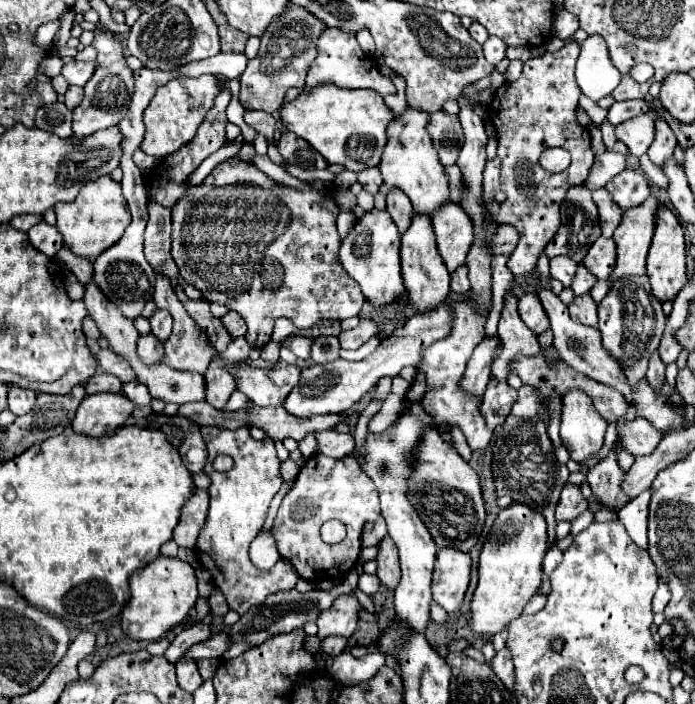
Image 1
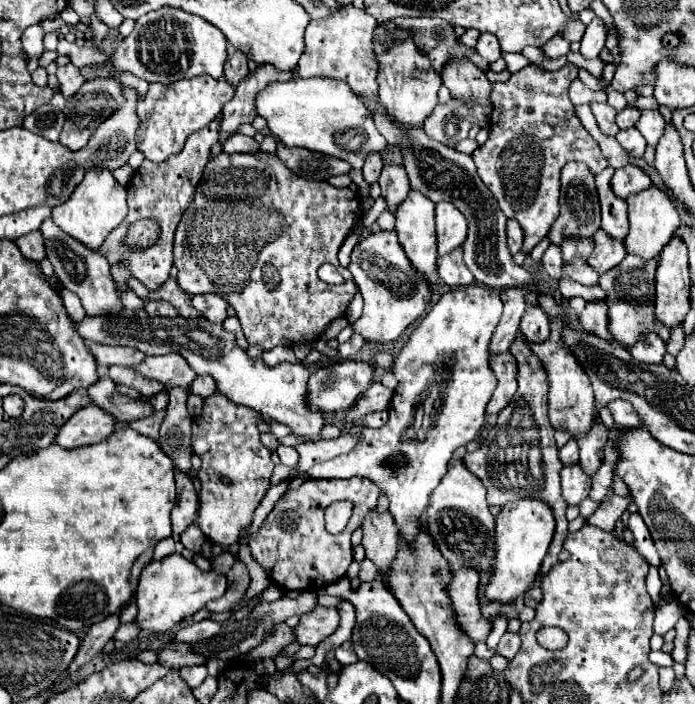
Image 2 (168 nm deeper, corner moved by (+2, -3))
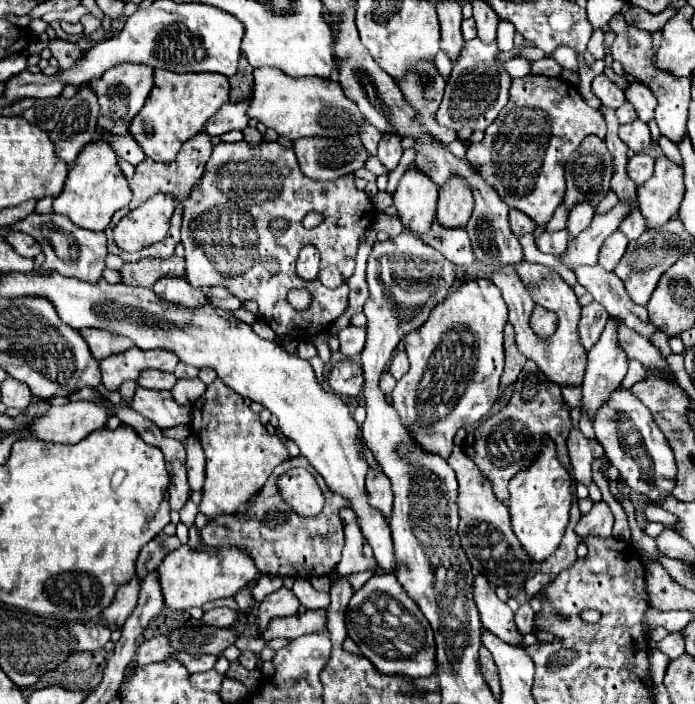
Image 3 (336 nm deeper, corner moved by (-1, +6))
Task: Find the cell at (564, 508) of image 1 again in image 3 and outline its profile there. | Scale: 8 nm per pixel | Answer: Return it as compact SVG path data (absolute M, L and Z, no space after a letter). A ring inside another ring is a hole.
M572 429L568 437L568 455L574 467L574 477L582 485L592 483L592 463L604 457L604 449L598 441L590 441L582 435L582 431Z

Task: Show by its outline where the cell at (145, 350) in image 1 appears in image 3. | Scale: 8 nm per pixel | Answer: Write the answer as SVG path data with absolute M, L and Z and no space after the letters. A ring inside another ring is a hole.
M82 329L80 331L82 337L86 339L92 355L100 361L106 359L108 355L116 355L116 353L124 353L128 349L134 347L134 343L130 339L124 339L120 335L112 335L110 331L92 331L92 329Z

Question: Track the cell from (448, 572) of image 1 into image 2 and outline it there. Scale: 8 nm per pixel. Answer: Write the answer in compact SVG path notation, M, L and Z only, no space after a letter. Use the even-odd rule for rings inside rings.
M471 568L453 570L453 584L449 596L453 600L453 610L457 612L457 622L475 642L485 642L491 632L491 622L485 622L479 608L479 572Z

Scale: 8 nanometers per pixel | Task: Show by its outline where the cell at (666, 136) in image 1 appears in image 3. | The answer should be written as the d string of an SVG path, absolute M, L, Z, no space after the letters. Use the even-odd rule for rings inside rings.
M630 83L630 87L626 89L626 99L634 105L640 121L650 123L654 119L656 97L652 95L652 91L646 85L642 85L642 83Z

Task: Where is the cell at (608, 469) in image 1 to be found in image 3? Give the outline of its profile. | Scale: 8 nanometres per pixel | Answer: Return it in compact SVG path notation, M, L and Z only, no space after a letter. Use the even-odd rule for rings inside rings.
M610 319L600 339L588 351L588 369L582 383L580 409L592 417L600 403L608 403L608 395L622 383L628 369L626 353L616 341L616 323Z

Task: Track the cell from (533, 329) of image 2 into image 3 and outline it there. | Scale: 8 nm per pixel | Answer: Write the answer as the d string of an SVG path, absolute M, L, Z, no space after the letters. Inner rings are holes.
M534 307L532 311L532 319L530 319L530 327L536 335L540 337L550 337L556 331L558 325L558 317L556 313L544 309L544 307Z

